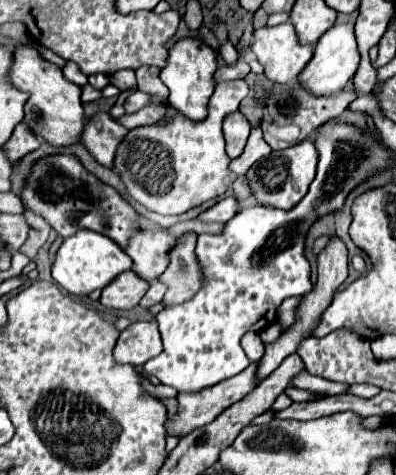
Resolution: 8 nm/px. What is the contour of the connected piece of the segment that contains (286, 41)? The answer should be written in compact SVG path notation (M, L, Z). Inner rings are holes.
M291 23L255 31L251 51L265 67L265 77L273 83L285 85L299 83L299 73L313 57L313 45L301 45L295 39Z

